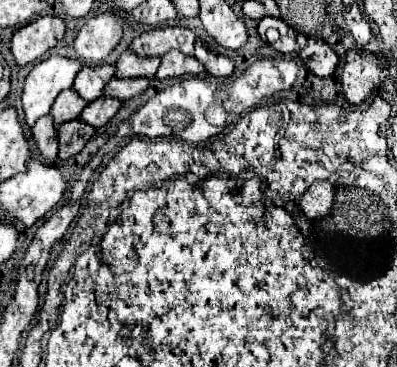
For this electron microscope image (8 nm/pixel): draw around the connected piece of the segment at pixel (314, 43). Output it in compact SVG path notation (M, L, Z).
M309 39L309 45L305 45L299 55L305 59L309 71L317 77L333 75L339 63L337 53L323 39Z

